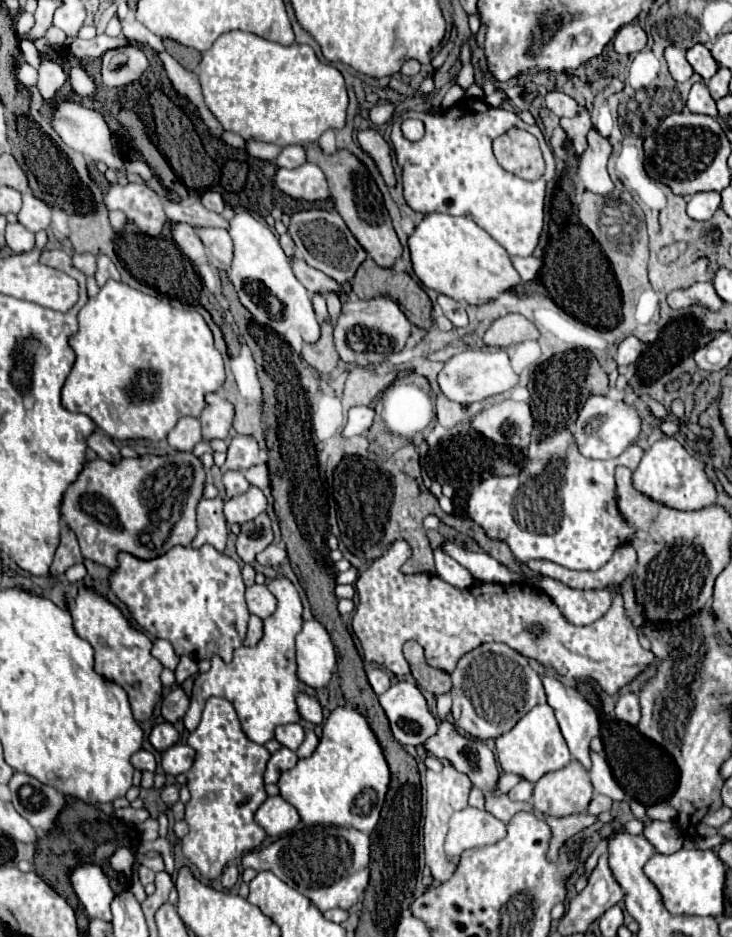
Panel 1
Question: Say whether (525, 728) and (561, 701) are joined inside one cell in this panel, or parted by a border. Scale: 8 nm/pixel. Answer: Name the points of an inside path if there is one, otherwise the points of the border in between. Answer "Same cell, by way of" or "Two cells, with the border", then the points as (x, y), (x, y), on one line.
Two cells, with the border (547, 704), (554, 708), (558, 725), (573, 758)

